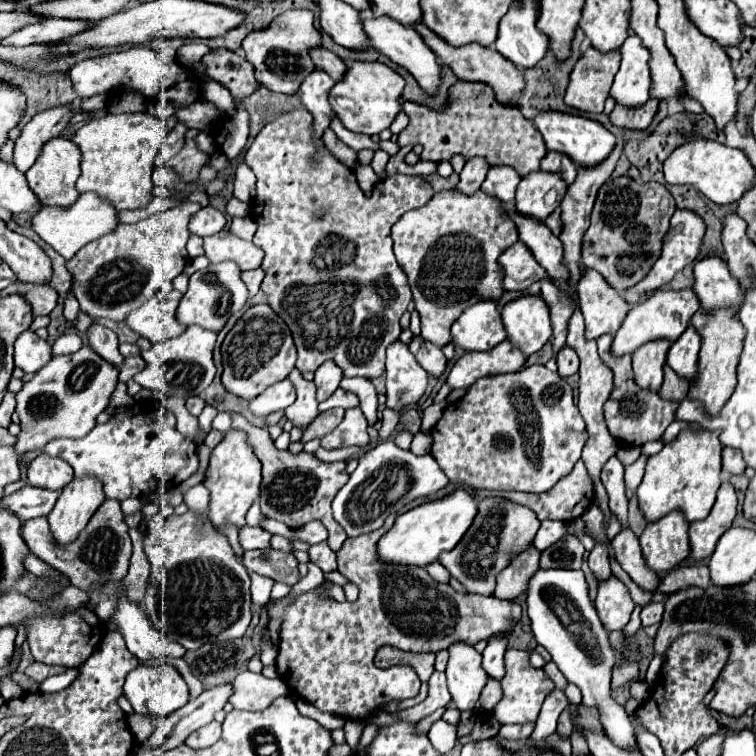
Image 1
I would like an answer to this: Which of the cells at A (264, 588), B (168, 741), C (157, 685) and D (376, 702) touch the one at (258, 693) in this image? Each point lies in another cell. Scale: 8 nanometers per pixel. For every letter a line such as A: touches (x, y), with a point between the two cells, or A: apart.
A: apart
B: touches (233, 692)
C: apart
D: touches (285, 683)

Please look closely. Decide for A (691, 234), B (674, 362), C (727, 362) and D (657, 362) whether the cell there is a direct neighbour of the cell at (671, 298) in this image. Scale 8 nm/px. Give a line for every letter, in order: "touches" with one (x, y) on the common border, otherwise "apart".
A: touches (649, 294)
B: touches (681, 334)
C: touches (693, 315)
D: touches (651, 341)

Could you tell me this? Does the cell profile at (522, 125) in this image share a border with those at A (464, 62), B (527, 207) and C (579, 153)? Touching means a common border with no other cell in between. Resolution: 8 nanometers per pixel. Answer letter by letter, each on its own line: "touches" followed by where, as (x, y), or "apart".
A: touches (491, 87)
B: touches (531, 171)
C: touches (540, 134)

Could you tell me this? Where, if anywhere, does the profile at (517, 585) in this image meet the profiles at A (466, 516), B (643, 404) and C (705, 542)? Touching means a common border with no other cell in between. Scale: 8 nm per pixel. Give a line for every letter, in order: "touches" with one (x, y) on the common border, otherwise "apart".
A: apart
B: apart
C: apart

